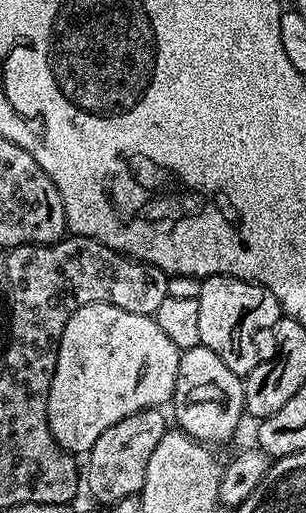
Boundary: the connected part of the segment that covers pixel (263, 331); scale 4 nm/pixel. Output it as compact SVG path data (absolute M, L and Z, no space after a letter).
M212 274L202 279L198 299L201 344L217 352L232 372L245 376L257 364L268 362L274 356L275 325L279 323L281 311L279 301L263 286L227 274Z

